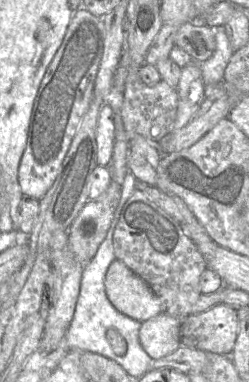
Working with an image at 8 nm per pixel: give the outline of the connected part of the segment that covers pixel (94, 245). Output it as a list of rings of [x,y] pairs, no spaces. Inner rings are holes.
[[[127,136],[126,140],[117,143],[115,154],[112,160],[110,159],[109,171],[111,173],[111,182],[107,190],[97,199],[89,199],[67,230],[68,247],[83,266],[86,266],[91,261],[99,245],[105,239],[119,204],[122,184],[128,172]]]

